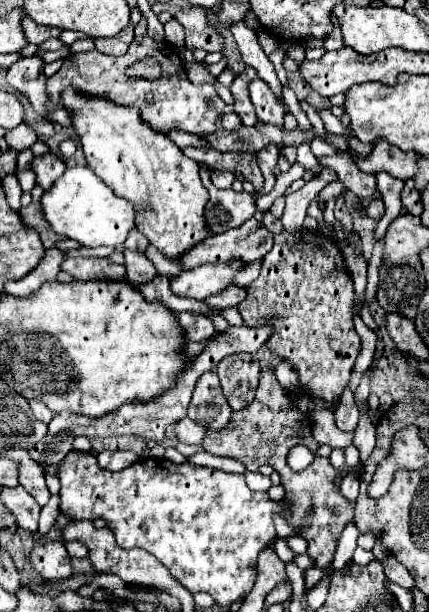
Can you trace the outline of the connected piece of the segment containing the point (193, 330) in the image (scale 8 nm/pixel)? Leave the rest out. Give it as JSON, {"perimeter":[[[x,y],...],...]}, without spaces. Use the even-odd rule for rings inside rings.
{"perimeter":[[[180,313],[178,325],[182,327],[184,341],[206,341],[214,333],[214,325],[208,317],[196,315],[196,313]]]}

